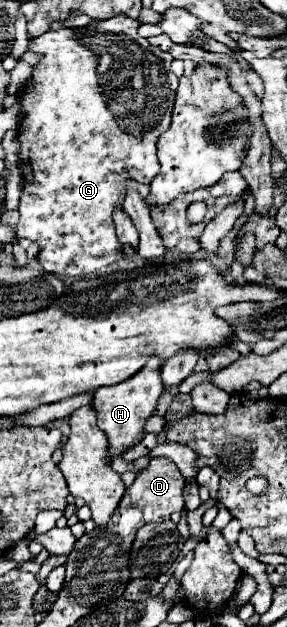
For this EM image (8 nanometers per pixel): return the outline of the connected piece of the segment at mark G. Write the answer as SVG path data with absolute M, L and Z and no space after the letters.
M72 16L66 22L52 24L52 28L46 34L32 38L30 50L40 52L44 58L38 66L34 66L32 80L26 84L24 94L20 96L24 116L22 116L22 124L18 128L18 138L20 138L20 168L24 174L24 188L22 188L22 198L20 198L20 206L18 206L18 212L20 212L18 236L28 238L30 242L36 242L40 246L38 262L42 264L42 268L46 272L56 274L56 276L88 276L88 274L94 274L100 268L116 262L122 256L122 244L116 238L112 214L116 208L122 210L122 204L126 198L126 180L150 184L150 180L158 172L156 140L170 126L174 96L178 90L178 78L170 70L172 54L152 46L146 38L142 38L138 34L138 22L134 18L128 18L128 16L116 16L110 20L102 20L102 22L86 18L86 16Z

